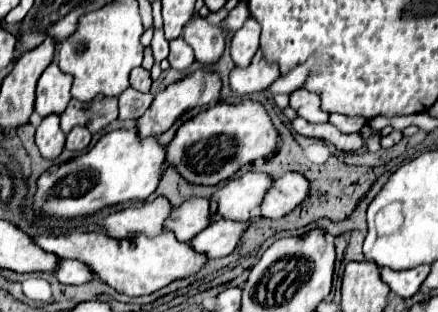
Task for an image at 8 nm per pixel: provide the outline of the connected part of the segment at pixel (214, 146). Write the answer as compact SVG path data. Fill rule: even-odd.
M221 101L179 127L175 139L167 147L167 165L173 165L189 183L217 185L233 177L243 165L271 157L277 149L277 139L279 133L259 101Z

